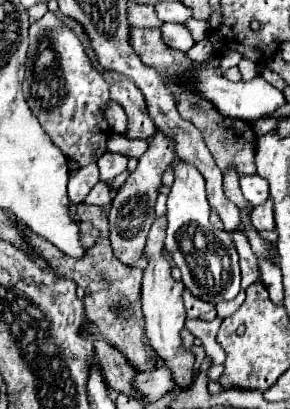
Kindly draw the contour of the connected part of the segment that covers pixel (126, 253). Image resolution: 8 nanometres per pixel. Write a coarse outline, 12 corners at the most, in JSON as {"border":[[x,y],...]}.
{"border":[[156,132],[108,212],[114,256],[134,266],[176,140]]}

